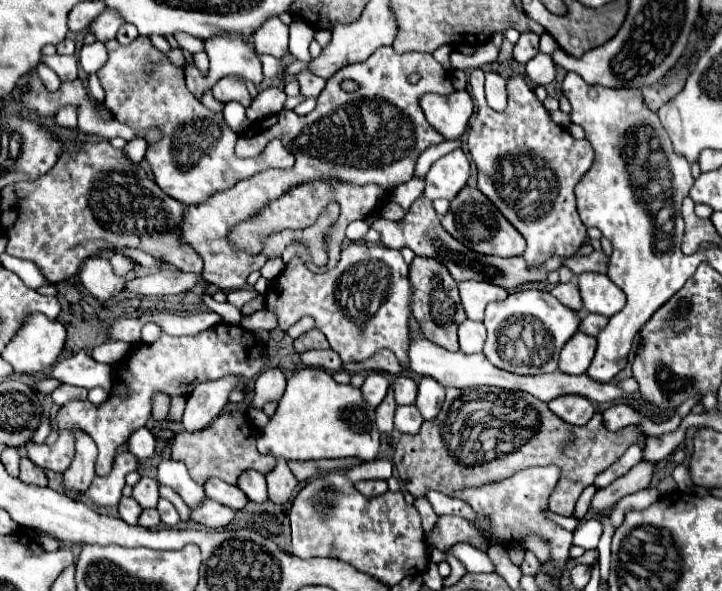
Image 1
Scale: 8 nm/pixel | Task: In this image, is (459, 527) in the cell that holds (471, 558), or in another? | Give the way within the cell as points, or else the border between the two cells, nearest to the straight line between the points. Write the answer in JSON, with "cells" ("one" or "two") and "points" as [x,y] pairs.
{"cells":"two","points":[[447,553],[452,546],[459,543],[466,543],[474,546],[477,550],[486,552]]}

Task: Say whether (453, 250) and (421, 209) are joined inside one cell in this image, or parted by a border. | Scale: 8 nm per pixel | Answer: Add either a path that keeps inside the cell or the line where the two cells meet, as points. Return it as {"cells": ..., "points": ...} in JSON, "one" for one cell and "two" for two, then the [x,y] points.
{"cells":"one","points":[[434,230]]}

